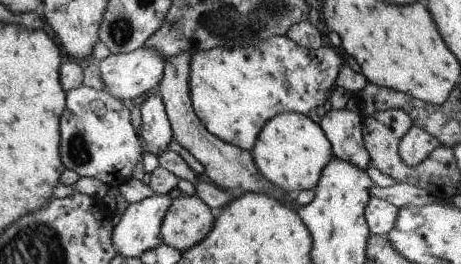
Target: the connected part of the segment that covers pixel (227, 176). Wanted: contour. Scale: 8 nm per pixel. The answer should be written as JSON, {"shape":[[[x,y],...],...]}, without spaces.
{"shape":[[[180,52],[176,55],[169,55],[167,58],[164,76],[160,80],[157,90],[159,90],[162,96],[164,107],[168,113],[173,139],[177,140],[185,150],[189,150],[189,152],[199,160],[201,166],[204,168],[203,177],[209,182],[215,182],[217,186],[227,189],[229,192],[259,193],[277,199],[283,204],[282,199],[288,196],[290,200],[292,199],[296,202],[294,194],[287,194],[281,187],[270,183],[269,180],[258,171],[251,152],[236,147],[235,145],[230,145],[220,138],[213,136],[213,134],[203,126],[203,123],[195,114],[190,99],[188,85],[190,54]]]}

